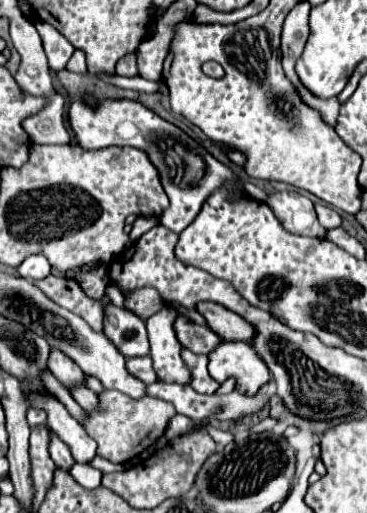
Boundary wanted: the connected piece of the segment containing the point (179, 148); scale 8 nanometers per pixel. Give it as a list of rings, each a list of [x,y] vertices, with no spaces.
[[[97,98],[95,106],[85,104],[83,100],[75,100],[69,108],[69,122],[77,142],[87,150],[99,150],[107,146],[131,146],[147,152],[151,164],[157,168],[161,176],[165,194],[171,200],[169,210],[161,214],[159,222],[177,234],[183,232],[195,220],[203,202],[217,188],[221,188],[227,182],[235,184],[237,176],[231,172],[231,168],[215,160],[205,148],[199,148],[199,144],[181,128],[163,120],[137,100]]]

